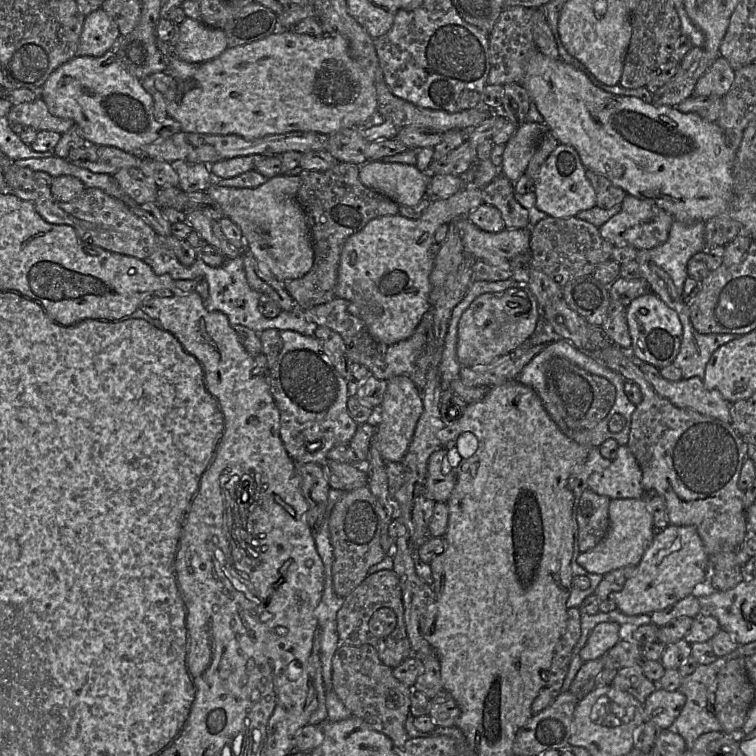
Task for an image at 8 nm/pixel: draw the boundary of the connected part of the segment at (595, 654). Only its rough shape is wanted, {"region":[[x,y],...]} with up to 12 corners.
{"region":[[597,624],[580,651],[583,662],[601,658],[621,639],[620,624]]}

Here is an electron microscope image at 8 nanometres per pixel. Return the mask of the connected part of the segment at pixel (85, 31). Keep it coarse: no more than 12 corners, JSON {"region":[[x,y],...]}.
{"region":[[102,9],[85,16],[76,55],[101,57],[119,39]]}

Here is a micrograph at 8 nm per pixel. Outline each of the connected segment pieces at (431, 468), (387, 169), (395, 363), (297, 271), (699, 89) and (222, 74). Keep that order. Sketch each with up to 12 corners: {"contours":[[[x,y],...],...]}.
{"contours":[[[447,450],[428,459],[425,491],[446,503],[456,484],[456,470],[442,471]],[[368,161],[361,183],[399,206],[425,198],[415,165]],[[334,298],[305,312],[339,333],[353,363],[388,381],[413,381],[432,327],[430,312],[409,338],[387,345]],[[299,175],[205,191],[281,282],[314,263]],[[720,56],[698,79],[692,95],[723,97],[735,70]],[[284,30],[178,83],[183,132],[331,135],[373,119],[343,36]]]}

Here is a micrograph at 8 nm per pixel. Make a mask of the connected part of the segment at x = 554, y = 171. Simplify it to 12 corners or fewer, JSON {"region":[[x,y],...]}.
{"region":[[559,143],[533,182],[538,210],[575,217],[596,206],[577,151]]}

